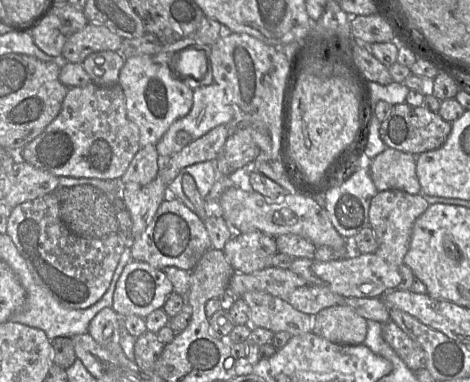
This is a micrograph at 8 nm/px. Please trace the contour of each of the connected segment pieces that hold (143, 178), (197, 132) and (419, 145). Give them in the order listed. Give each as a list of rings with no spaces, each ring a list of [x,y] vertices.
[[[146,145],[139,148],[119,182],[121,186],[130,182],[144,186],[153,181],[158,173],[159,165],[156,146]]]
[[[213,82],[193,90],[190,112],[171,124],[167,132],[171,132],[173,139],[175,133],[186,131],[194,141],[219,125],[229,124],[233,118],[233,108],[228,103],[223,89]]]
[[[407,103],[392,105],[379,128],[380,138],[389,148],[413,155],[440,148],[450,132],[451,122],[445,121],[438,113],[433,113],[423,106],[411,106]]]

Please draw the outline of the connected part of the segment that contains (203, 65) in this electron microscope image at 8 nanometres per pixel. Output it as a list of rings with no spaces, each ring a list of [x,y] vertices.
[[[205,45],[205,51],[189,47],[173,54],[170,69],[180,78],[202,79],[208,68],[211,46]]]

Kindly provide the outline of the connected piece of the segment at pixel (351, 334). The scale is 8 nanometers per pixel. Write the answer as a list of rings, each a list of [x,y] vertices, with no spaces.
[[[335,305],[319,311],[312,322],[312,332],[330,342],[343,345],[363,344],[367,319],[347,305]]]

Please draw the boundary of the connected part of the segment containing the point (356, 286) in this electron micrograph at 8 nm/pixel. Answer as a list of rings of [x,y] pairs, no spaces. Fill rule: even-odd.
[[[403,190],[378,191],[369,206],[369,223],[377,239],[378,248],[373,253],[350,253],[347,257],[327,262],[309,258],[294,258],[289,269],[306,281],[323,286],[344,298],[382,297],[396,290],[401,282],[400,266],[409,249],[412,229],[429,203],[422,193],[409,194]]]

